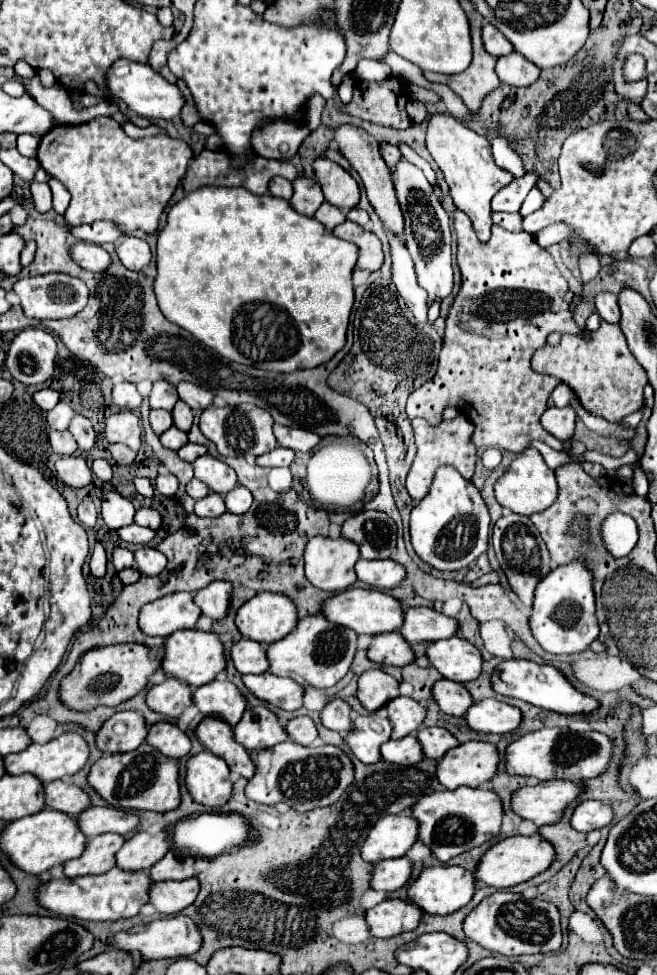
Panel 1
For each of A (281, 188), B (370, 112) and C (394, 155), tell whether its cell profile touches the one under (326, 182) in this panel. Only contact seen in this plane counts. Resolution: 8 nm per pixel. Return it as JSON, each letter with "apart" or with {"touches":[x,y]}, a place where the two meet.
{"A":"apart","B":"apart","C":"apart"}

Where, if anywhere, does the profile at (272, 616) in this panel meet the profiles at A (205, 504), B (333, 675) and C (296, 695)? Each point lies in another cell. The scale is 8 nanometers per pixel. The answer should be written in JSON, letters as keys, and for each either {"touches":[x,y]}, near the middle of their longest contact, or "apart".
{"A":"apart","B":{"touches":[284,635]},"C":"apart"}

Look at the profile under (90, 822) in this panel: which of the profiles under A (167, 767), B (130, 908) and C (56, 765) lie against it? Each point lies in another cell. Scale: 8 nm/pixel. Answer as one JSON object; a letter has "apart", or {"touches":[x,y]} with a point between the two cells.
{"A":{"touches":[120,807]},"B":"apart","C":"apart"}

